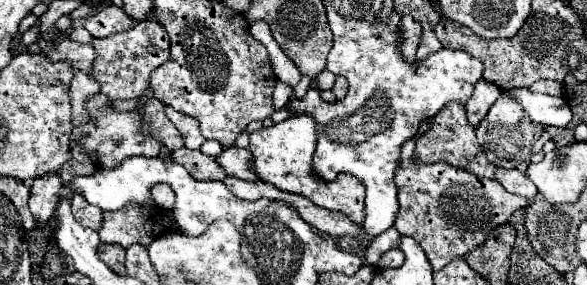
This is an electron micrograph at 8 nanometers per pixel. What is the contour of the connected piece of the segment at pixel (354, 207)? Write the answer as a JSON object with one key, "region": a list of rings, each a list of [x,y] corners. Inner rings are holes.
{"region":[[[292,116],[284,122],[260,128],[250,134],[250,152],[254,160],[254,174],[262,182],[278,186],[278,190],[302,194],[316,206],[346,214],[352,222],[362,224],[366,218],[364,210],[364,184],[352,174],[338,174],[336,180],[324,182],[310,174],[310,160],[316,148],[316,126],[310,116]]]}

